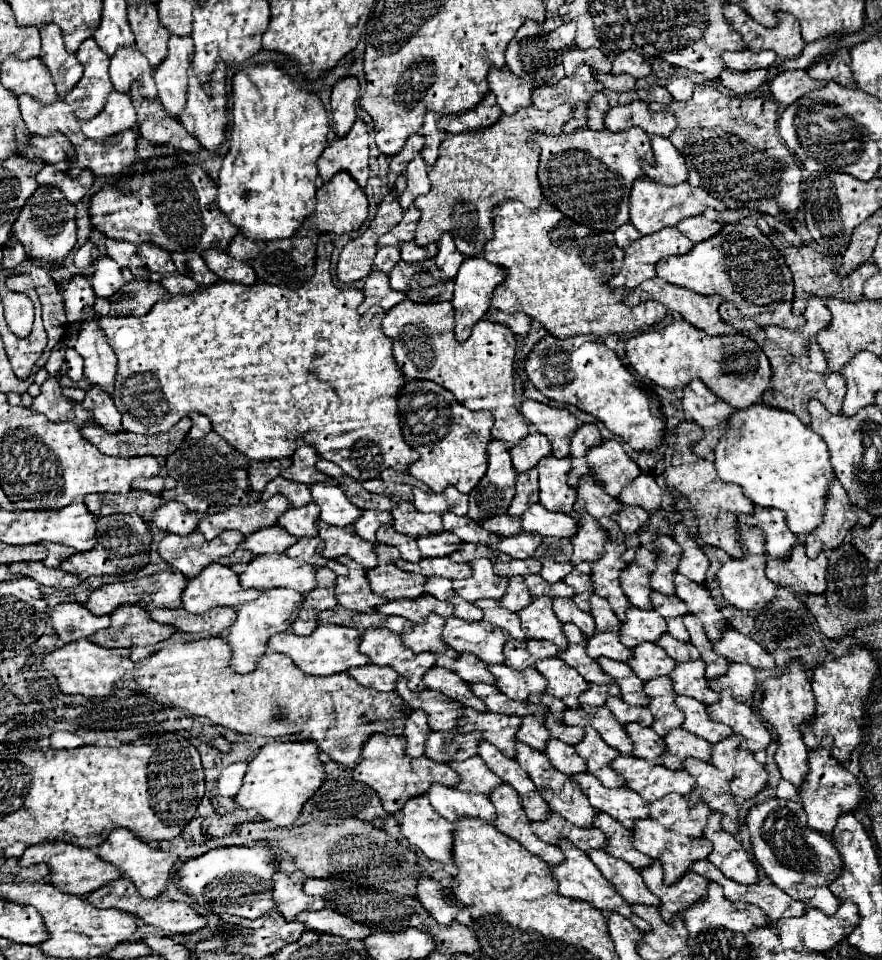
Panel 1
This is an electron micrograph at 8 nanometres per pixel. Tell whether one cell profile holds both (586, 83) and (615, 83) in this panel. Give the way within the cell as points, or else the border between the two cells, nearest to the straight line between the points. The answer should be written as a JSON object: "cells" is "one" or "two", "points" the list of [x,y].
{"cells":"two","points":[[593,71],[593,75],[604,85],[605,91]]}

